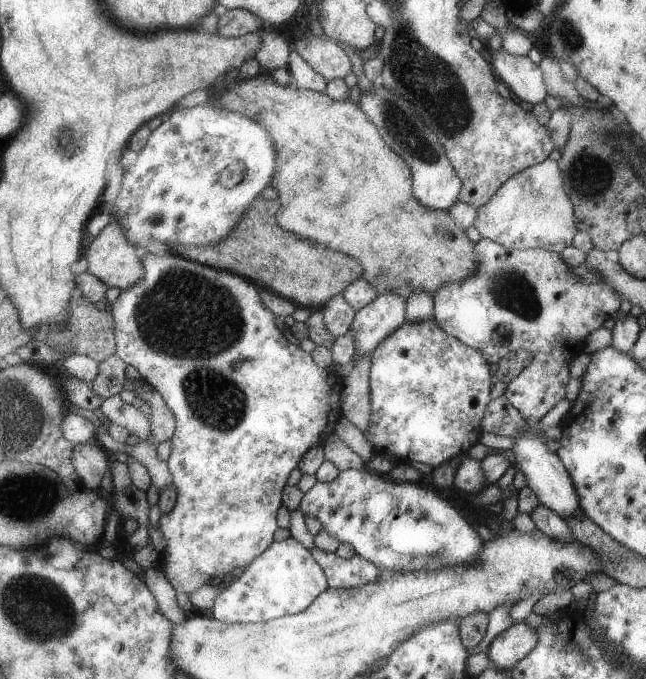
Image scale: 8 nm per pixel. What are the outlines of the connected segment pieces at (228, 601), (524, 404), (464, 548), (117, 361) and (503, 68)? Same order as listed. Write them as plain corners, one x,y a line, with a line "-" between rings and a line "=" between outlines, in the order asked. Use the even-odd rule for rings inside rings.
292,537
274,542
264,554
254,558
242,574
221,587
209,615
220,622
254,624
306,610
320,594
330,588
327,575
322,572
323,567
312,555
311,550
=
482,238
474,242
474,246
478,254
476,274
464,282
446,284
433,295
433,320
466,346
480,350
480,354
484,354
484,358
492,364
497,364
510,351
528,350
532,360
514,380
507,382
504,396
524,420
538,422
564,398
566,384
571,377
570,362
579,353
584,353
584,340
588,334
617,317
620,294
616,294
616,290
612,290
601,279
592,284
581,281
574,274
574,268
570,268
558,252
540,248
510,250
498,242
=
368,468
343,470
332,482
317,482
314,488
303,493
300,508
304,516
314,516
320,521
323,530
340,543
348,543
355,554
375,563
380,569
392,572
430,572
446,566
462,566
478,560
484,549
484,542
478,532
466,522
466,518
456,510
450,500
436,494
434,490
410,484
394,482
387,474
379,474
=
115,354
98,363
98,376
94,378
92,390
102,400
119,395
124,388
127,364
=
502,47
488,50
492,58
492,70
510,89
511,96
527,107
534,107
546,100
548,91
544,86
544,73
528,56
508,54

